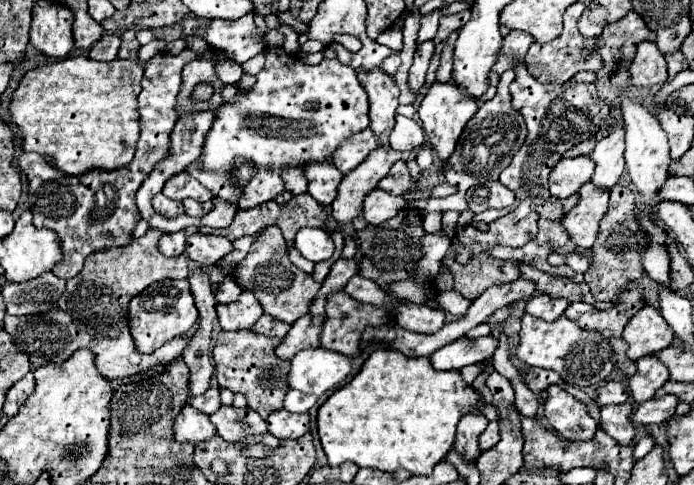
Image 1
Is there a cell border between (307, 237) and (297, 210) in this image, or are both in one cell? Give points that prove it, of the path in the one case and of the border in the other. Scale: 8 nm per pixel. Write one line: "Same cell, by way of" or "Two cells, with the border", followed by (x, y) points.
Two cells, with the border (295, 247), (296, 234), (302, 228), (324, 227)

